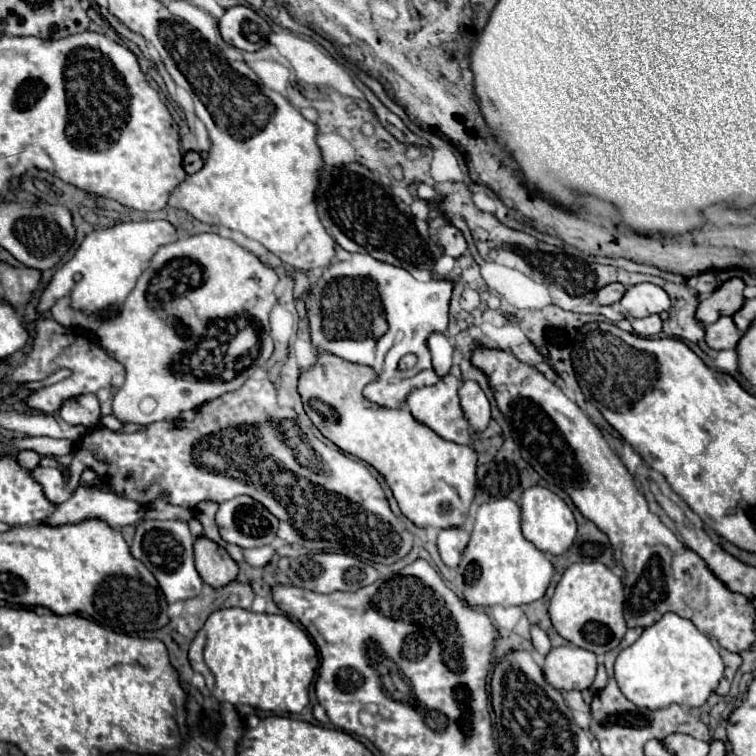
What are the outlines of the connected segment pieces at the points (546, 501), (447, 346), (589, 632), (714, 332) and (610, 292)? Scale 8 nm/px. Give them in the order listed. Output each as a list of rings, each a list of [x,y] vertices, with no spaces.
[[[529,487],[529,489],[523,491],[521,527],[523,527],[523,535],[539,551],[549,553],[549,555],[565,553],[571,547],[571,543],[575,539],[575,533],[577,533],[577,523],[575,523],[575,517],[571,513],[571,509],[567,507],[567,503],[545,487]]]
[[[431,333],[427,337],[427,347],[433,357],[433,369],[439,377],[445,377],[453,363],[453,345],[445,333]]]
[[[575,563],[563,573],[555,587],[549,617],[561,637],[595,655],[603,655],[615,649],[627,631],[623,619],[623,583],[603,563]]]
[[[719,317],[715,323],[705,327],[705,343],[711,349],[735,349],[741,333],[735,329],[731,317]]]
[[[609,283],[597,291],[597,303],[599,305],[613,305],[619,301],[619,297],[623,297],[623,293],[625,293],[625,285]]]

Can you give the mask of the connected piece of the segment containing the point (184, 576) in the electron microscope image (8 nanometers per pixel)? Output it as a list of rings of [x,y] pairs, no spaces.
[[[143,519],[137,525],[137,533],[131,543],[131,555],[141,561],[159,581],[159,587],[169,603],[193,599],[203,589],[203,579],[193,565],[193,541],[189,527],[185,521],[157,521],[157,519]]]

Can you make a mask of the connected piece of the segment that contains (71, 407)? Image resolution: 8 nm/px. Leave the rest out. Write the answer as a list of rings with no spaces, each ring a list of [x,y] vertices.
[[[80,395],[63,403],[61,419],[69,425],[83,425],[87,429],[95,427],[101,419],[99,401],[95,395]]]

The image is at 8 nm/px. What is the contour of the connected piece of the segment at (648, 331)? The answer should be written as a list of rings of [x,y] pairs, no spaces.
[[[649,315],[649,317],[643,317],[643,319],[633,319],[631,325],[633,325],[635,333],[639,333],[643,337],[651,337],[651,335],[661,333],[661,319],[659,319],[659,315]]]

